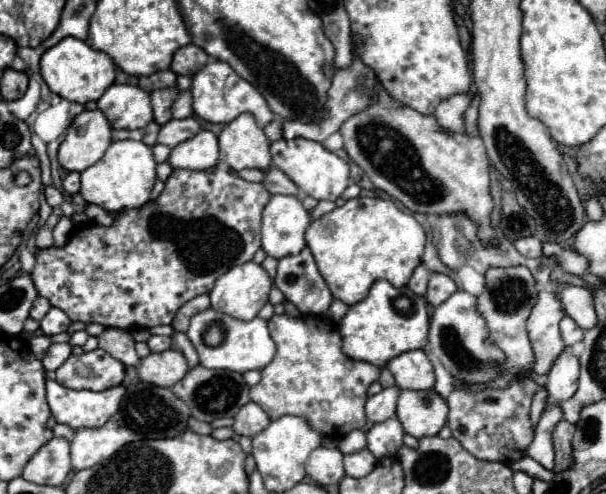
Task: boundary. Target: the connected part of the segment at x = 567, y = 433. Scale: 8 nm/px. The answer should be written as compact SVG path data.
M561 420L553 432L553 444L555 444L555 468L569 468L571 464L571 436L575 432L575 426L567 420Z

